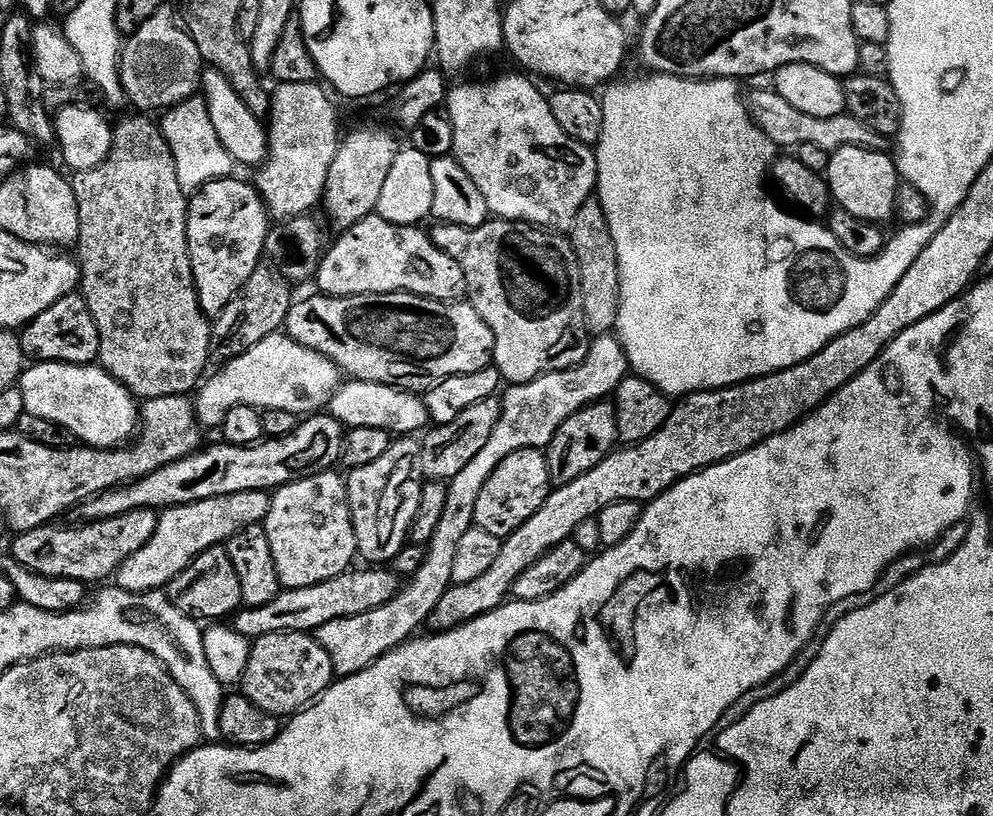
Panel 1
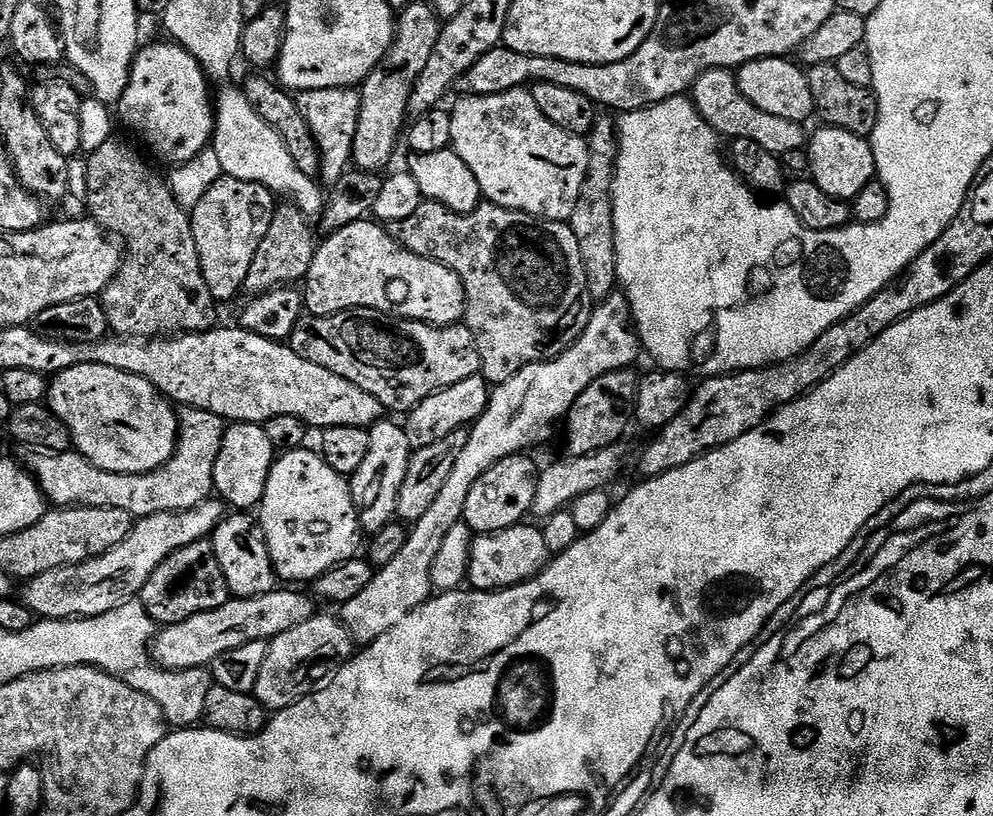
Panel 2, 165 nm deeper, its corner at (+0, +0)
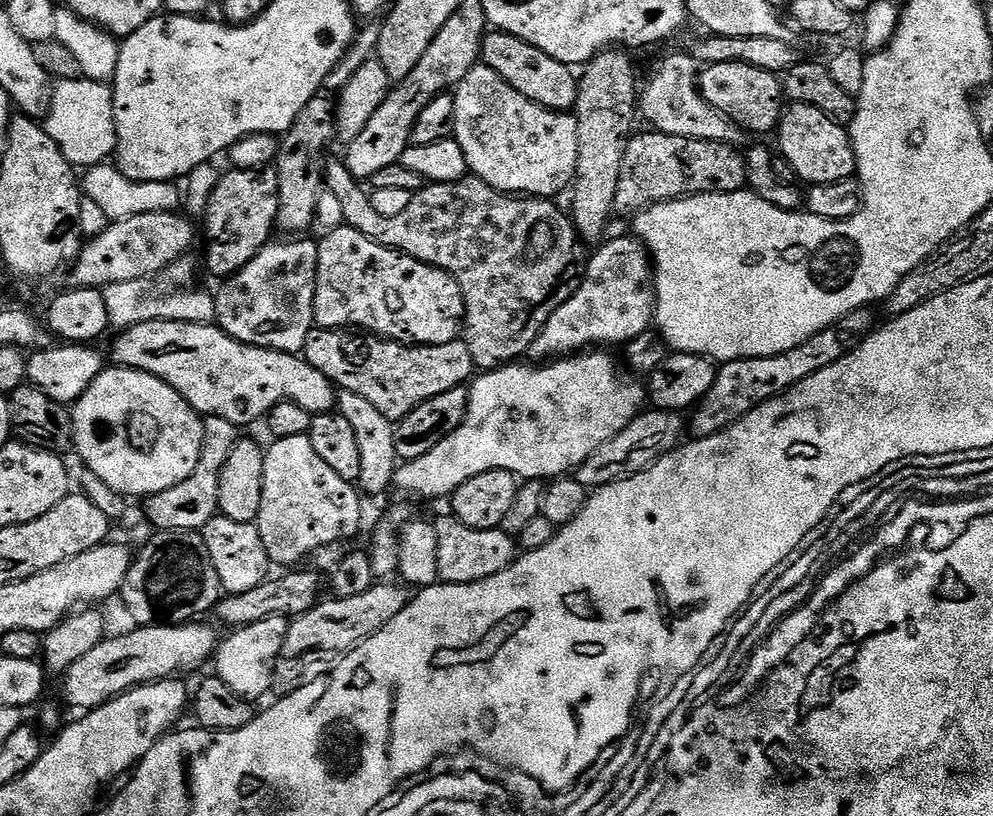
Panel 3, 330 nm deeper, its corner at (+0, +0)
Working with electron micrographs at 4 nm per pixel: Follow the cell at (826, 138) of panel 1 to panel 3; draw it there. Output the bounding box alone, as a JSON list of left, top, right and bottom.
[638,50,746,145]

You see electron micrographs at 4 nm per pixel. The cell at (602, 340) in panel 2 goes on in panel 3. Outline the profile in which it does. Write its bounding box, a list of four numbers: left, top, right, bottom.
[530,234,656,362]

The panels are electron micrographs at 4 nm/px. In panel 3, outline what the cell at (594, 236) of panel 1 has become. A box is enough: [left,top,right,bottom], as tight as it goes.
[570,46,638,242]

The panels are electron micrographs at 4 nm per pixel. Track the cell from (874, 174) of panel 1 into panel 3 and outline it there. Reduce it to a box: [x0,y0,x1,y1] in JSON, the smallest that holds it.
[780,104,857,185]

